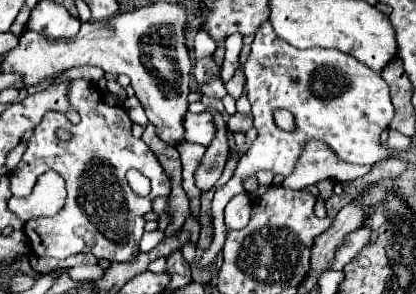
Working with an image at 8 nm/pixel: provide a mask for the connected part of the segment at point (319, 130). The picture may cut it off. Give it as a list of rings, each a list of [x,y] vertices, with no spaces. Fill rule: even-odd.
[[[265,22],[255,34],[255,40],[251,44],[251,54],[249,54],[249,60],[247,60],[243,70],[245,70],[245,76],[247,76],[247,98],[253,106],[251,112],[253,112],[253,122],[255,122],[259,136],[249,146],[245,156],[241,156],[233,178],[215,192],[213,208],[211,208],[213,218],[215,218],[213,220],[215,238],[213,238],[211,248],[205,250],[205,254],[201,256],[199,266],[211,264],[213,258],[221,252],[223,242],[225,242],[225,234],[227,234],[227,226],[221,218],[221,212],[223,212],[225,204],[235,194],[245,192],[245,186],[243,186],[245,180],[251,178],[251,176],[257,176],[257,172],[261,172],[261,170],[269,170],[273,174],[283,174],[283,176],[291,174],[291,170],[295,170],[295,158],[299,158],[299,154],[303,154],[303,146],[311,138],[325,142],[327,146],[331,146],[335,156],[339,156],[339,160],[345,160],[345,162],[351,162],[351,164],[375,164],[379,160],[393,158],[391,150],[385,150],[379,142],[379,134],[389,128],[389,122],[393,118],[393,106],[391,106],[387,82],[381,78],[381,74],[375,74],[375,70],[371,70],[369,66],[363,66],[363,62],[359,62],[357,58],[351,58],[351,54],[343,54],[341,50],[331,50],[331,48],[299,50],[299,48],[283,42],[281,38],[277,38],[277,34],[271,30],[271,24]],[[277,108],[285,108],[293,114],[295,130],[285,132],[275,124],[273,112]]]

